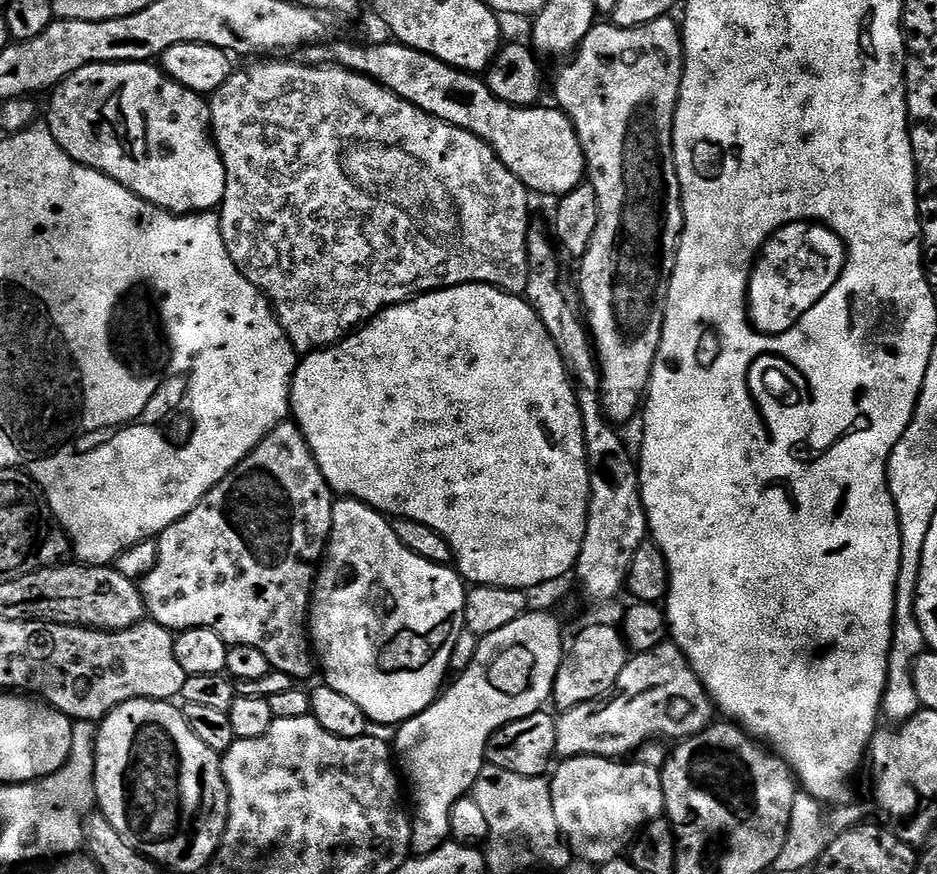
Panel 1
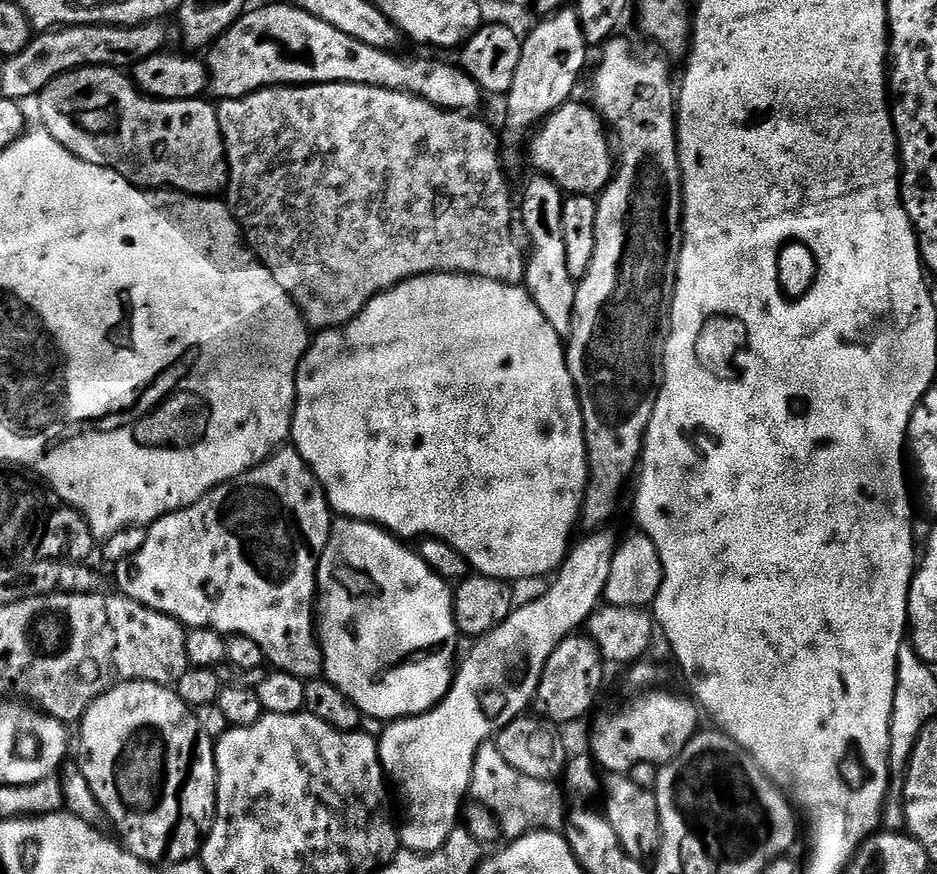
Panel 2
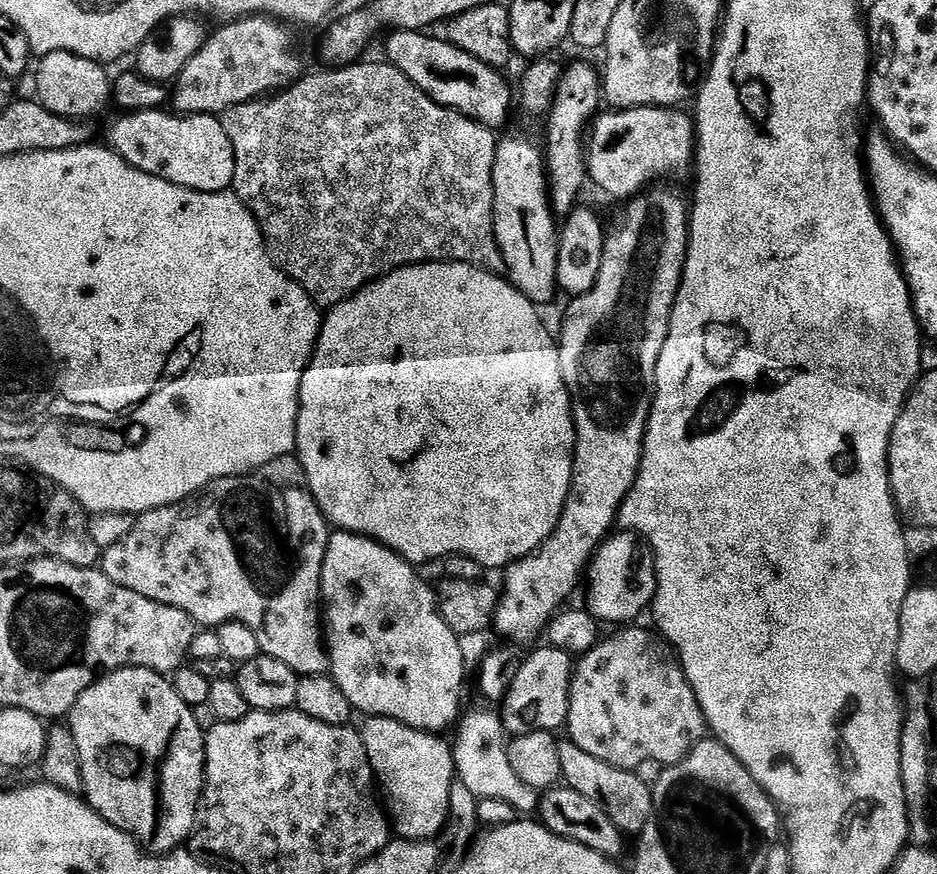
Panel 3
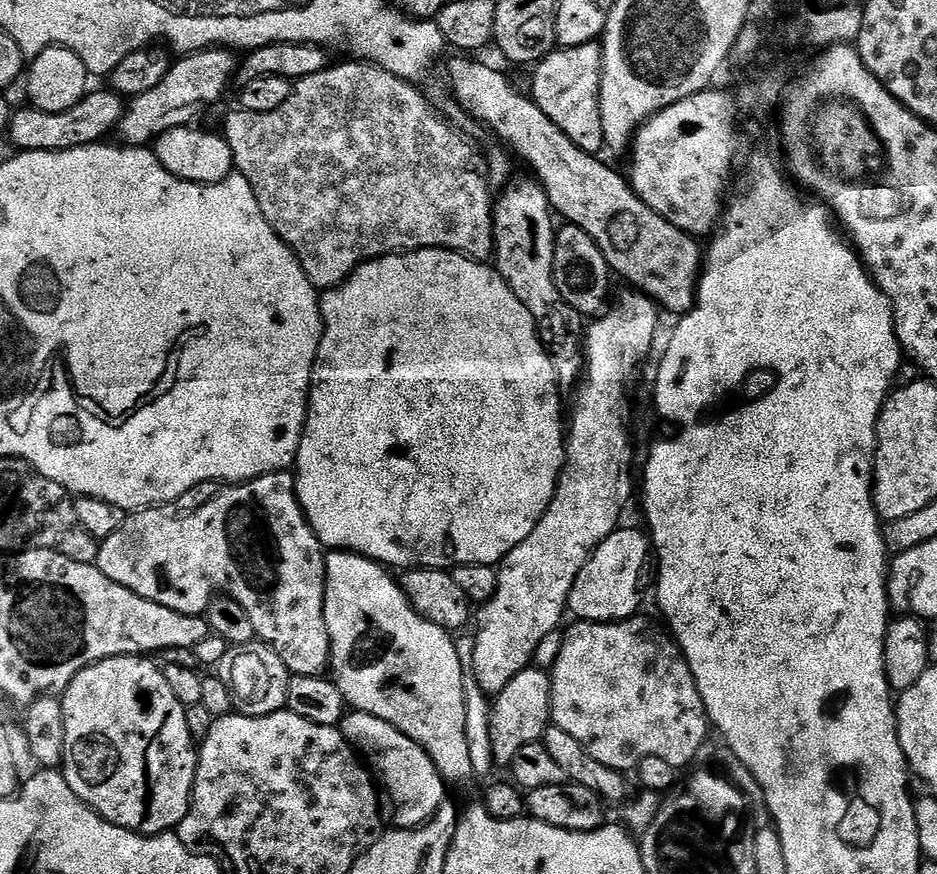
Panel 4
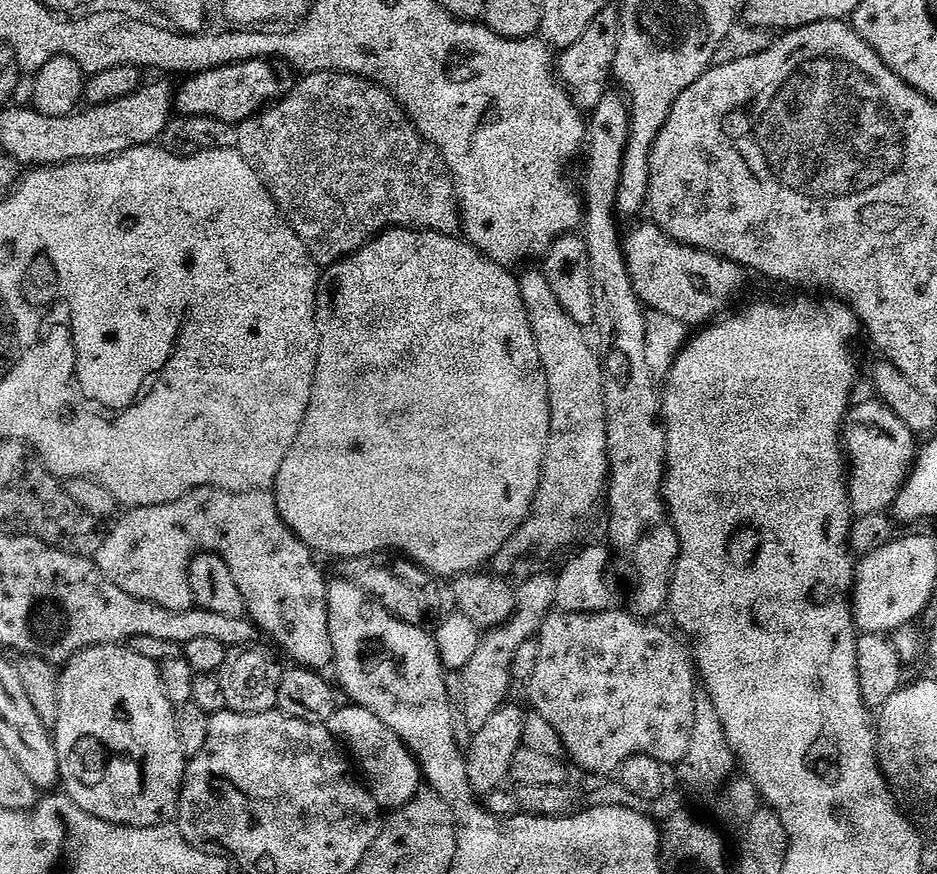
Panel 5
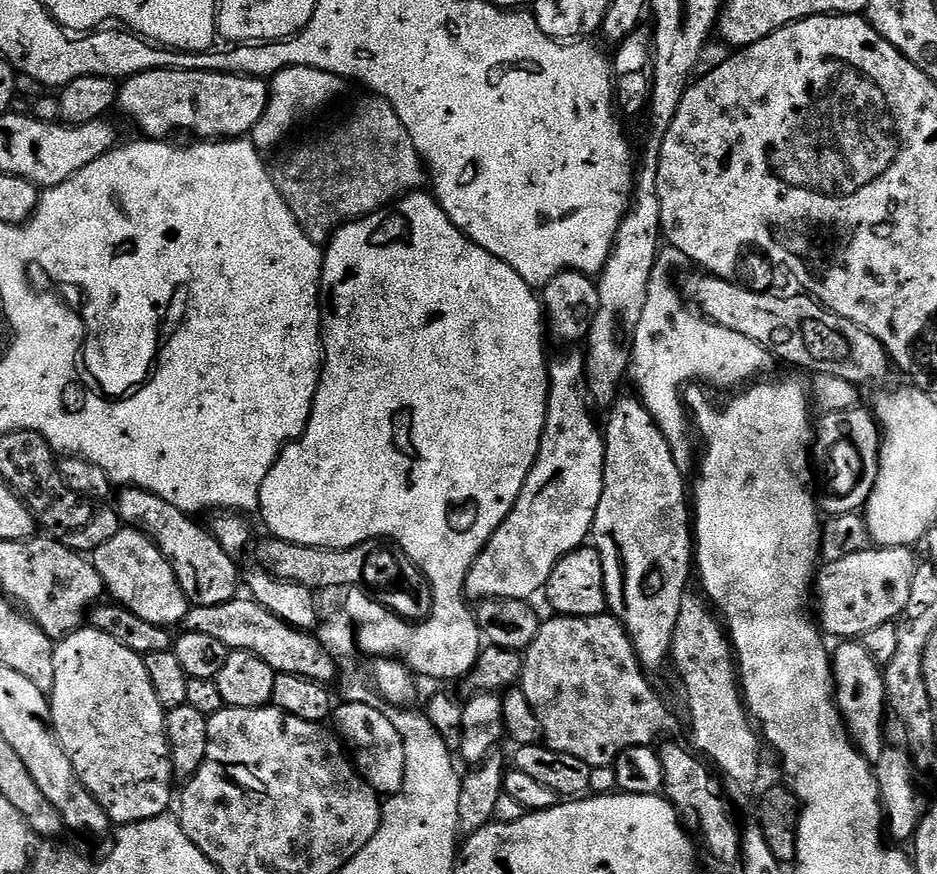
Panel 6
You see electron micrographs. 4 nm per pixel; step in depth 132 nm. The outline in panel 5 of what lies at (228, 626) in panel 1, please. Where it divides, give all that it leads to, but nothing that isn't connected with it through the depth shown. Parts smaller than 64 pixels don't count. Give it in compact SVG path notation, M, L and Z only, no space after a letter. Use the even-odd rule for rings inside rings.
M195 488L193 492L188 492L169 504L129 508L116 522L113 528L107 529L102 546L96 551L94 559L102 574L106 574L106 578L110 578L110 582L114 582L118 590L126 590L126 594L134 594L134 598L154 602L166 610L185 612L194 607L190 586L193 556L201 550L228 554L231 548L244 544L248 551L247 615L252 623L263 631L265 628L277 640L275 643L281 649L284 647L296 659L293 661L297 665L317 670L333 667L334 646L328 621L329 581L324 580L323 570L316 565L317 557L313 549L302 543L280 517L276 497L271 491L227 492L221 488Z

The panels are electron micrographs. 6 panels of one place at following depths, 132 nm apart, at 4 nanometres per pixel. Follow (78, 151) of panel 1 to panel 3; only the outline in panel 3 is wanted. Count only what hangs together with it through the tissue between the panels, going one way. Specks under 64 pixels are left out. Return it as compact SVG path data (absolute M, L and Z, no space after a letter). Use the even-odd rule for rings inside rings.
M51 52L39 57L35 65L36 93L35 99L46 110L64 116L68 120L96 118L114 96L114 84L106 73L105 65L95 64L93 60L82 58L69 52ZM172 110L130 112L119 118L121 120L114 121L108 132L107 143L130 166L195 192L226 192L232 188L234 146L230 146L223 119L215 116L185 116Z

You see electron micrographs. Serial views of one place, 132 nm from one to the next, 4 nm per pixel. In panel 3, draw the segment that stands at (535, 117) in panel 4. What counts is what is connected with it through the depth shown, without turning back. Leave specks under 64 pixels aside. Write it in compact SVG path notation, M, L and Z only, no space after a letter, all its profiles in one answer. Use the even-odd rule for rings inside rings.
M391 31L386 42L387 61L414 82L431 100L444 108L453 108L471 120L485 124L487 128L500 130L508 120L512 108L514 112L514 92L508 89L501 73L495 68L486 66L486 62L478 62L474 54L466 54L458 46L454 46L447 38L440 40L436 36L428 36L427 31Z

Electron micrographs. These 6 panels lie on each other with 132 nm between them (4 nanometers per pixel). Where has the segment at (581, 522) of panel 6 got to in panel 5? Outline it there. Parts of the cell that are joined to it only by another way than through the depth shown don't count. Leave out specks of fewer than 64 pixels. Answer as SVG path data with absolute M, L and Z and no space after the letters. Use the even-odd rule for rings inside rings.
M543 271L528 272L519 277L522 298L526 306L526 314L530 318L530 326L534 330L534 338L538 346L538 354L542 358L542 366L548 375L550 390L550 438L544 459L544 469L540 475L540 485L532 503L532 513L525 518L522 526L502 546L497 556L492 557L490 564L497 573L508 574L519 560L527 558L531 552L556 552L564 548L572 540L576 532L576 523L583 516L592 512L596 503L601 503L610 479L608 467L608 419L606 418L606 398L604 397L604 362L601 353L588 341L585 325L574 322L558 300L554 286L550 284Z

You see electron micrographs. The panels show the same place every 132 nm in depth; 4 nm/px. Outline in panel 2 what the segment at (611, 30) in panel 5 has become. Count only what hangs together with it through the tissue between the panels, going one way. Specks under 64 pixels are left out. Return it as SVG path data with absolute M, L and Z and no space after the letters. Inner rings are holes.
M547 174L533 175L533 180L524 188L524 197L518 200L518 220L524 223L524 232L528 235L527 247L530 251L524 266L523 287L528 289L530 298L538 310L554 326L562 338L572 335L572 315L576 297L577 280L566 266L566 230L562 230L562 210L566 193L563 188Z

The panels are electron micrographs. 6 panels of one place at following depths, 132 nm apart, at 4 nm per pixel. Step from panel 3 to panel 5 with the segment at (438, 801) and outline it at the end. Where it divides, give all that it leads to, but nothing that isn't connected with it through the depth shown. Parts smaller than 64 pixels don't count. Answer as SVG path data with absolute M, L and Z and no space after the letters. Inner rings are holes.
M349 703L347 707L337 707L336 713L327 722L327 728L358 765L368 789L374 799L380 803L381 809L395 810L406 806L422 788L422 773L420 765L416 763L416 757L389 730L386 722L382 722L382 718L370 714L370 710L359 708L353 703Z

